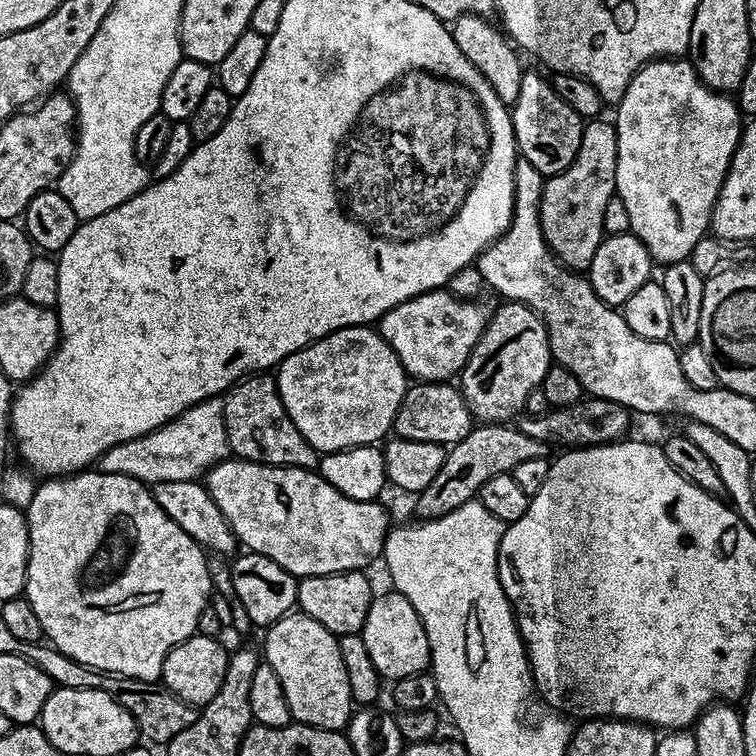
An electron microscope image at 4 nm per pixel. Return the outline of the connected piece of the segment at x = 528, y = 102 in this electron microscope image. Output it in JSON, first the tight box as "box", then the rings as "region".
{"box":[511,70,585,176],"region":[[[531,70],[525,71],[522,86],[518,90],[518,98],[511,105],[512,129],[516,139],[516,151],[534,170],[543,176],[557,176],[562,170],[574,162],[578,154],[578,146],[582,142],[585,121],[554,90],[551,79],[539,76]]]}

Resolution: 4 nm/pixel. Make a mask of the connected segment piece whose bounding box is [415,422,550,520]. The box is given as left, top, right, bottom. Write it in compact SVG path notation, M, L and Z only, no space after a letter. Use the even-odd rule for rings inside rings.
M508 422L481 423L447 449L442 470L438 470L434 482L430 482L430 486L426 486L426 490L415 497L417 517L420 520L433 520L442 514L450 514L450 510L458 510L458 506L477 499L482 486L490 478L498 478L498 474L510 474L518 462L548 456L549 452L549 445L538 442L538 438L530 438L530 434L526 434L519 426Z

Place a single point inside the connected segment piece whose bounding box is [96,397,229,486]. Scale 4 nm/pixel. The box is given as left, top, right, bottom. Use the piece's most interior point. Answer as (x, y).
(183, 449)

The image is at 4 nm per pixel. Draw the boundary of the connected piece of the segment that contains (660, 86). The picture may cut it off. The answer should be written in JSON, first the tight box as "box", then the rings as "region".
{"box":[615,58,742,265],"region":[[[657,58],[644,65],[636,71],[615,108],[618,142],[615,195],[626,202],[630,231],[643,242],[653,261],[661,260],[661,265],[689,259],[694,246],[709,231],[720,187],[740,144],[742,113],[731,95],[706,87],[684,58]]]}

